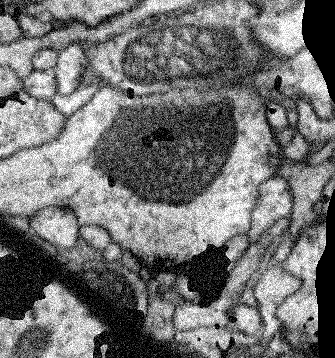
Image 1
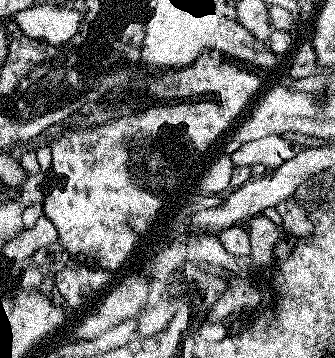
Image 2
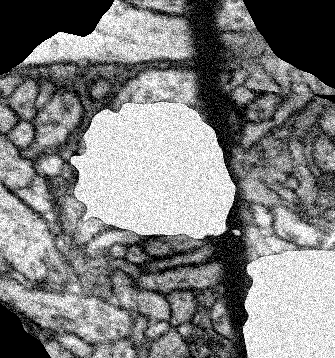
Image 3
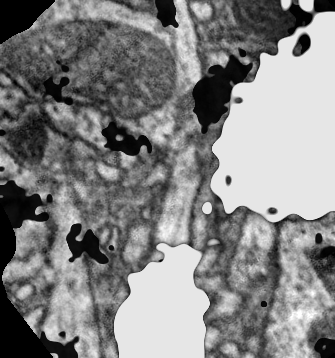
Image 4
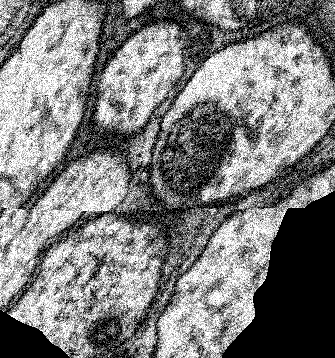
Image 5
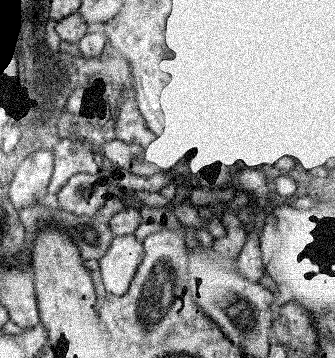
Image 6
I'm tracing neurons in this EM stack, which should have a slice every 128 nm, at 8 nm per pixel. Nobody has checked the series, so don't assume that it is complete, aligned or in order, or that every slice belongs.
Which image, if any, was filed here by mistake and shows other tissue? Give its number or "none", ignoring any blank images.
5

